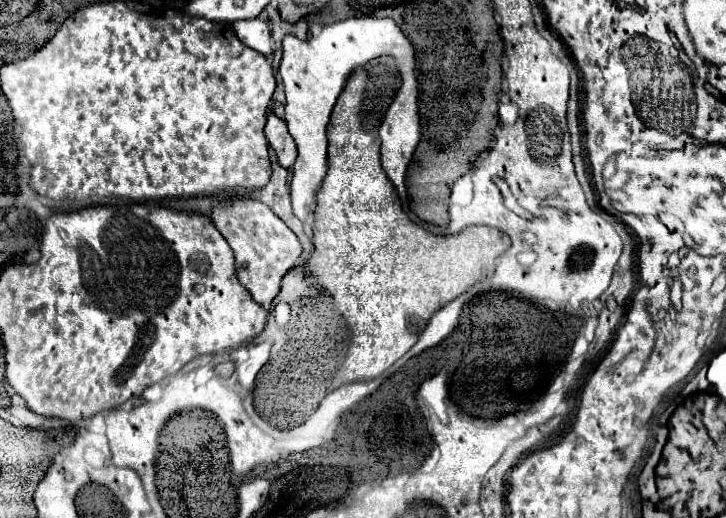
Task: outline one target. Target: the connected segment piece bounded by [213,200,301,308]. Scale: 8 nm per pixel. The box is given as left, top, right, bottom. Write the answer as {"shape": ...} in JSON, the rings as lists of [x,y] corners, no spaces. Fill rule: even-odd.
{"shape":[[[237,200],[231,206],[215,206],[213,224],[235,252],[237,278],[251,292],[253,300],[267,308],[279,292],[281,278],[301,256],[301,244],[297,236],[265,204],[255,200]]]}

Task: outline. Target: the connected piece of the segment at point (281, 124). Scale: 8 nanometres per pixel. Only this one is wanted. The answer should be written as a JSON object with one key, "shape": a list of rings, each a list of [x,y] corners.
{"shape":[[[269,112],[269,116],[267,116],[265,136],[267,136],[271,148],[275,150],[279,164],[283,168],[291,168],[297,160],[297,144],[293,140],[293,136],[289,134],[285,120],[275,116],[275,112]]]}

